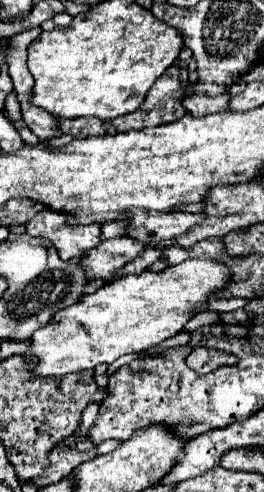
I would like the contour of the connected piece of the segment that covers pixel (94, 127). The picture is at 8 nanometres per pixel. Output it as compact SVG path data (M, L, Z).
M78 117L78 119L60 119L60 129L72 137L104 135L104 123L96 117Z

